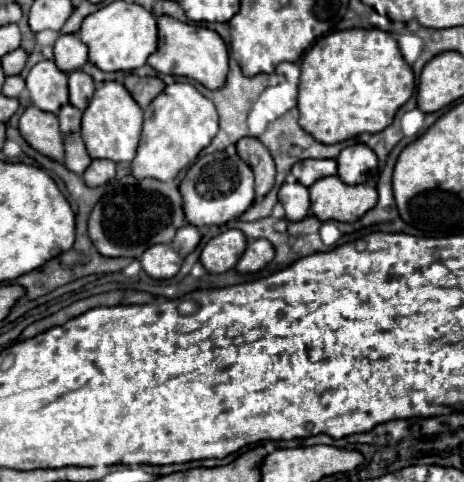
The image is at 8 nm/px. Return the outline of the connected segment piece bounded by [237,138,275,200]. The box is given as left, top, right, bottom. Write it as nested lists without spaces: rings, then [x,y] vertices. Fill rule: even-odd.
[[[241,138],[237,142],[237,154],[245,160],[255,174],[255,194],[261,200],[275,184],[275,162],[269,150],[257,138]]]

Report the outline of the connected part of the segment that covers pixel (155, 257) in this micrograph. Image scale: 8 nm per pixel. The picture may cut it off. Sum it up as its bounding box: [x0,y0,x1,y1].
[141,244,183,280]

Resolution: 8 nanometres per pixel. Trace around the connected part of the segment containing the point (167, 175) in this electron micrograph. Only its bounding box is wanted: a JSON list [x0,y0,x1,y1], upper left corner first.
[131,82,217,182]

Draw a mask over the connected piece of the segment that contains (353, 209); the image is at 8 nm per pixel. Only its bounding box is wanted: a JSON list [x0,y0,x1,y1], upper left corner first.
[311,176,378,222]

